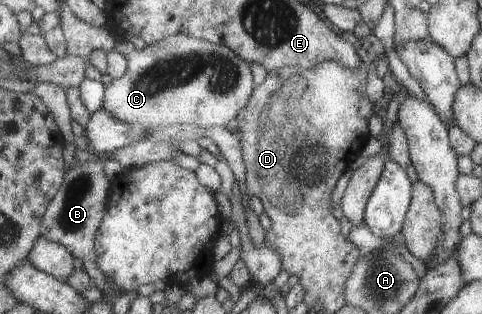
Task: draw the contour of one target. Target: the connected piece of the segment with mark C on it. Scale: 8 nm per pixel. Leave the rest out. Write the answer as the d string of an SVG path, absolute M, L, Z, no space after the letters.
M181 33L170 35L141 50L137 50L129 40L120 38L114 49L127 59L127 69L123 77L113 79L111 84L105 87L103 109L115 119L125 121L129 125L139 125L143 129L161 128L173 123L195 124L204 128L226 126L248 105L251 93L255 93L251 65L224 45L195 39Z

